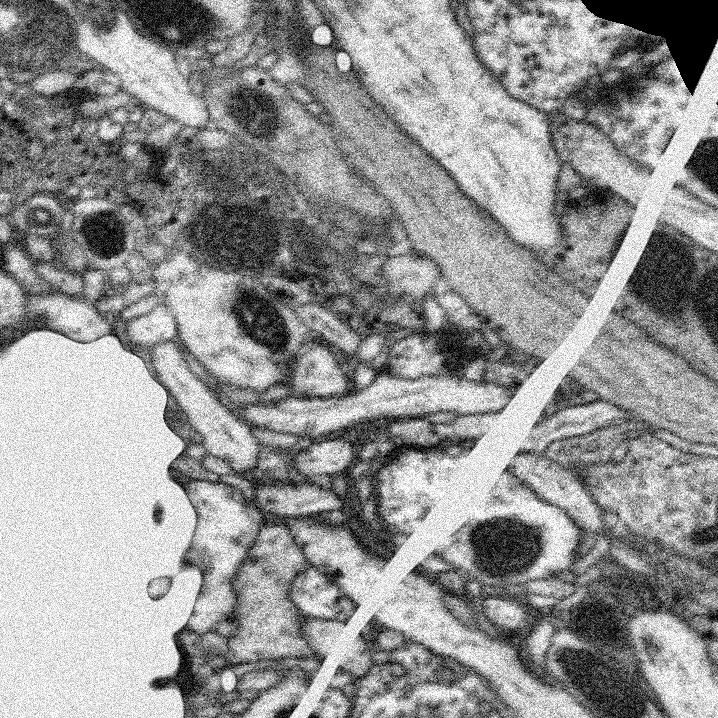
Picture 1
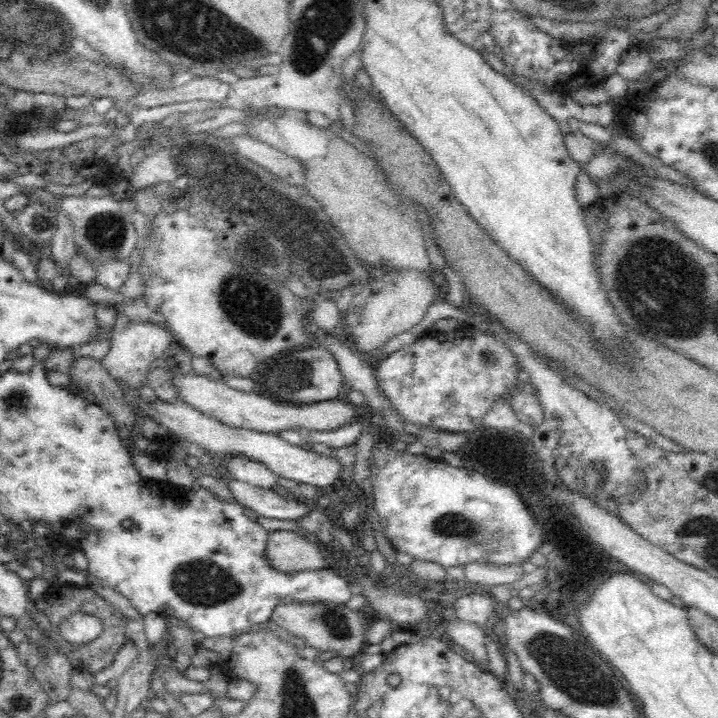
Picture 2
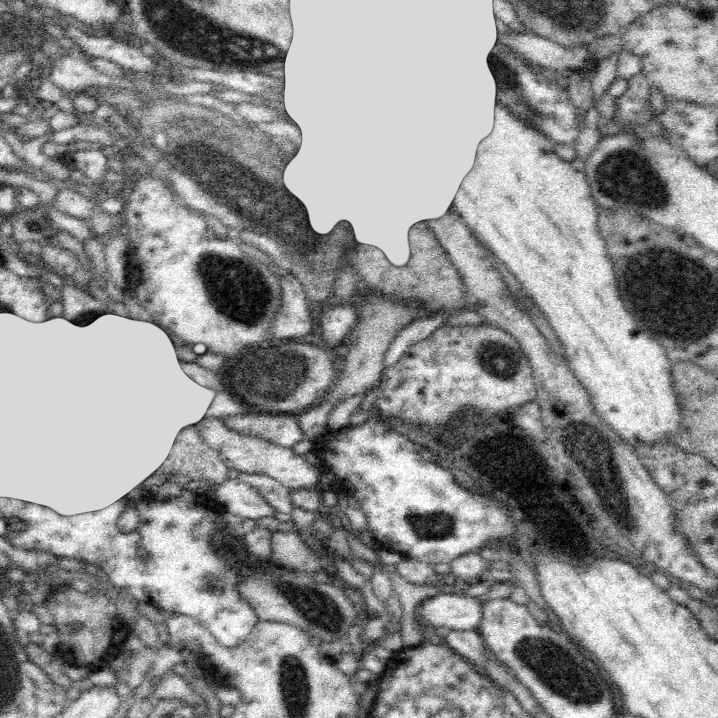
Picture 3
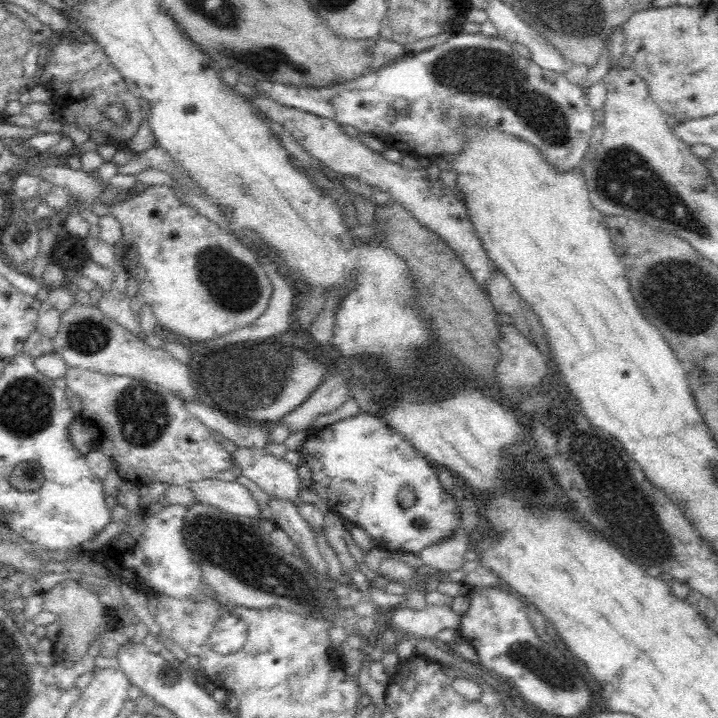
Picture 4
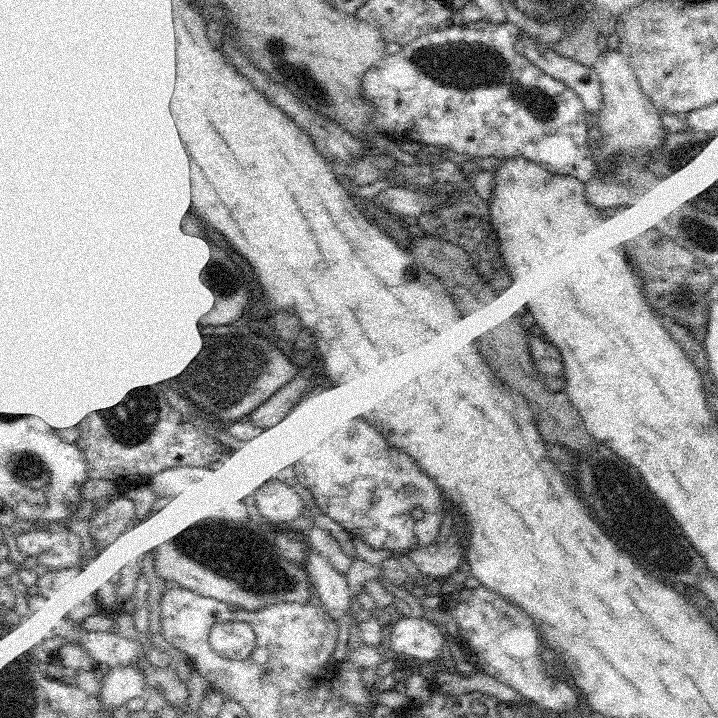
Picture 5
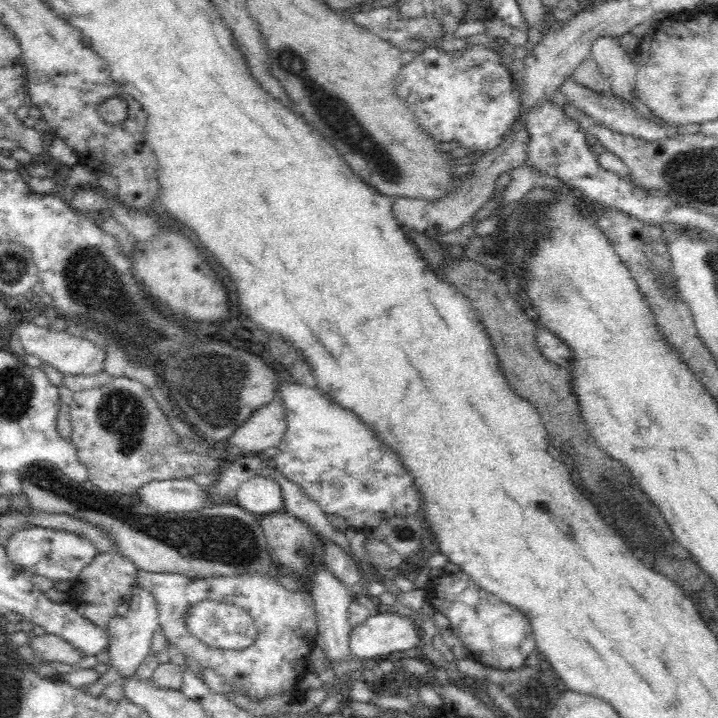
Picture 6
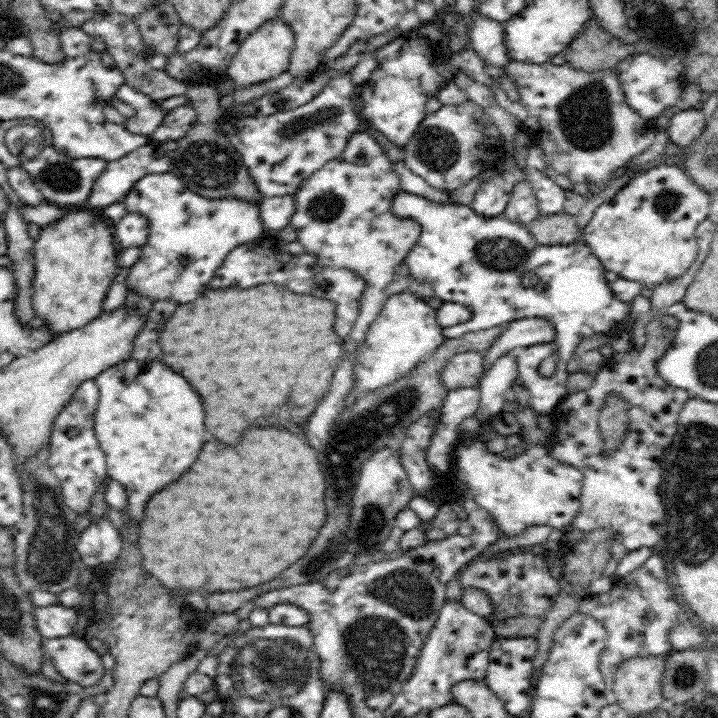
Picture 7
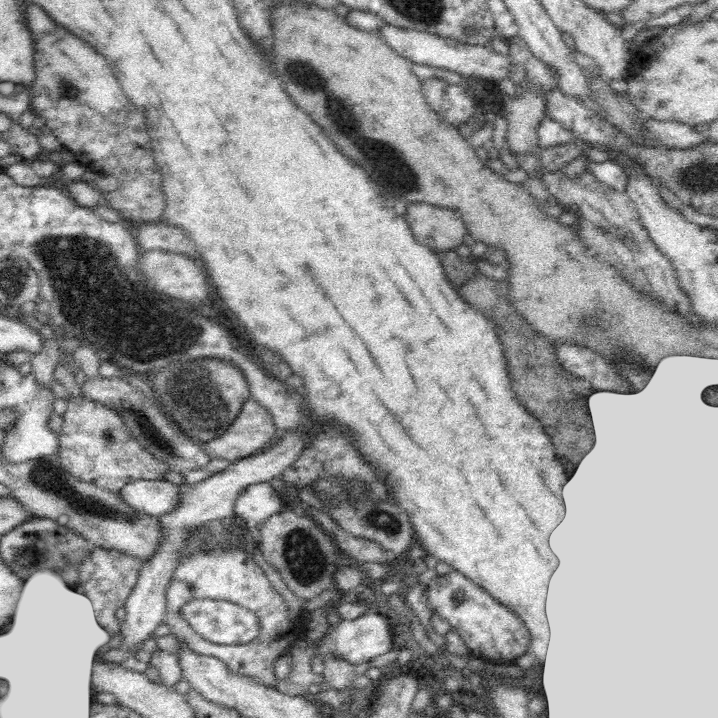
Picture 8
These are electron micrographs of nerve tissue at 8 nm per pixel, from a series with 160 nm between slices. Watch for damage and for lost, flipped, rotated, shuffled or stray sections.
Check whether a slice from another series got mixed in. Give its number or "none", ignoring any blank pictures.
7

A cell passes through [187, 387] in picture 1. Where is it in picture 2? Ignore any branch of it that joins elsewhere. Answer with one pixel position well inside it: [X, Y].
[244, 470]

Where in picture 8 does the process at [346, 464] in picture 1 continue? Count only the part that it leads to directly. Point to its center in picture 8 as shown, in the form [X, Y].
[258, 503]

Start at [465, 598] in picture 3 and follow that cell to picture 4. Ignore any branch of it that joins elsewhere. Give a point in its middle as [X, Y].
[409, 625]

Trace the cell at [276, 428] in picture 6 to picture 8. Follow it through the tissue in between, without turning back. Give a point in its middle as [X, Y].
[254, 428]

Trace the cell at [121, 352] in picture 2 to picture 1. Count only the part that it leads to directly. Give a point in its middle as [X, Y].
[159, 326]

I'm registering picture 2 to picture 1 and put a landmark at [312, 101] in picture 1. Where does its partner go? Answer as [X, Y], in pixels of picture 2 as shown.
[322, 107]

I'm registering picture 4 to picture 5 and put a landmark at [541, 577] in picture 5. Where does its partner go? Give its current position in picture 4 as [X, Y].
[534, 568]

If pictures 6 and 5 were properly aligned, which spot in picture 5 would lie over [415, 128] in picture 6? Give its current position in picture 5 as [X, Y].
[410, 121]

